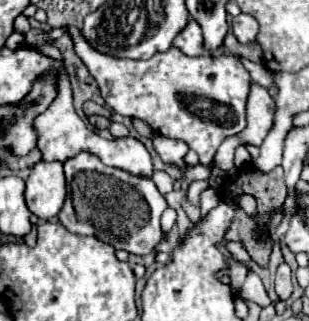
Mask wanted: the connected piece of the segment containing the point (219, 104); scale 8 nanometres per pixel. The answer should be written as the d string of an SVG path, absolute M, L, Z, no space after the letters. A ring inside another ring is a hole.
M69 27L69 31L75 41L75 51L99 83L105 103L121 115L145 121L163 137L185 141L189 149L199 155L203 165L213 161L217 147L225 137L235 135L245 127L245 103L251 77L239 57L187 57L177 47L171 47L165 53L153 55L149 61L117 59L99 55L89 43L83 43L77 27Z

